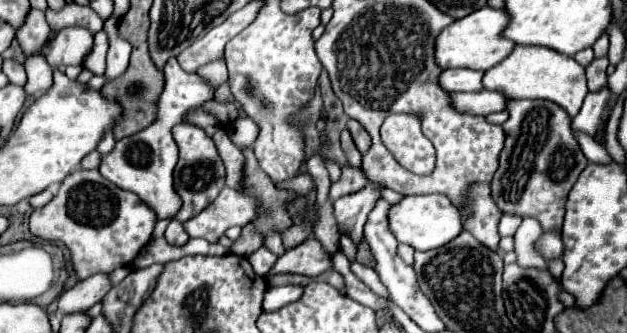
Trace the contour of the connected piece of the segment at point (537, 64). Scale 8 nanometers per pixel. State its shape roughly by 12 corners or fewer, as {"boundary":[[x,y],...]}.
{"boundary":[[516,45],[484,73],[484,89],[548,99],[570,117],[588,93],[582,65]]}

